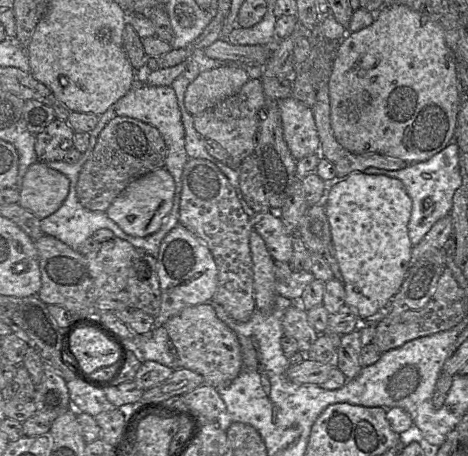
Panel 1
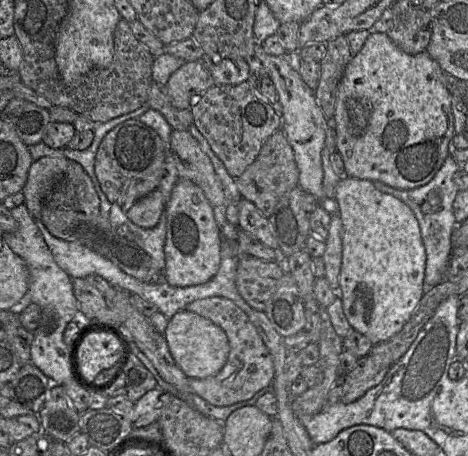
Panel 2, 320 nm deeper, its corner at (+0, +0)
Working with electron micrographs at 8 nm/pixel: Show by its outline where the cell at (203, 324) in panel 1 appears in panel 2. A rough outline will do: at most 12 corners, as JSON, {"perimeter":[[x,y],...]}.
{"perimeter":[[223,297],[189,303],[229,342],[214,376],[188,378],[214,406],[272,384],[273,358],[246,313]]}

